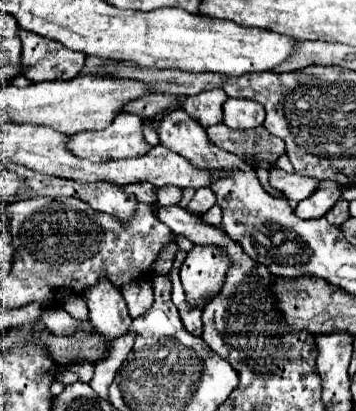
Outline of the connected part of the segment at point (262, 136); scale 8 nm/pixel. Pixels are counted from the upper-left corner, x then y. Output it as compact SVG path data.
M220 123L208 127L206 133L214 145L238 155L240 159L246 159L246 163L250 163L252 167L274 169L278 157L286 153L286 145L282 143L282 139L270 135L262 125L256 129L234 131Z

